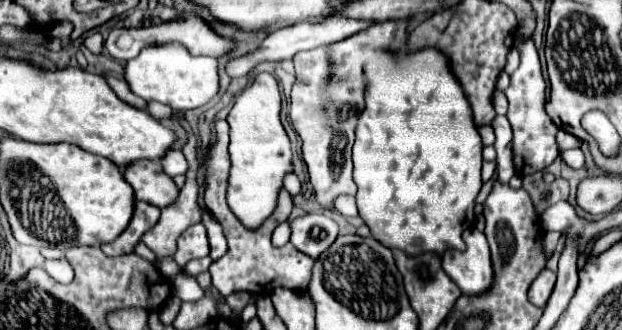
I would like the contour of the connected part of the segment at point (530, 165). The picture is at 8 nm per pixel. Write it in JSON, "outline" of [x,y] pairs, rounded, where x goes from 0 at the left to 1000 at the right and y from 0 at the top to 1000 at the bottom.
{"outline":[[[857,121],[834,133],[831,152],[838,158],[838,194],[818,230],[822,248],[812,273],[812,291],[818,309],[815,358],[825,382],[825,497],[828,497],[828,515],[834,527],[857,527],[863,515],[876,515],[899,473],[899,448],[895,448],[895,424],[892,424],[899,388],[876,345],[879,255],[876,255],[873,224],[870,224],[870,194],[867,194],[867,170],[863,170],[863,152],[857,139]]]}

